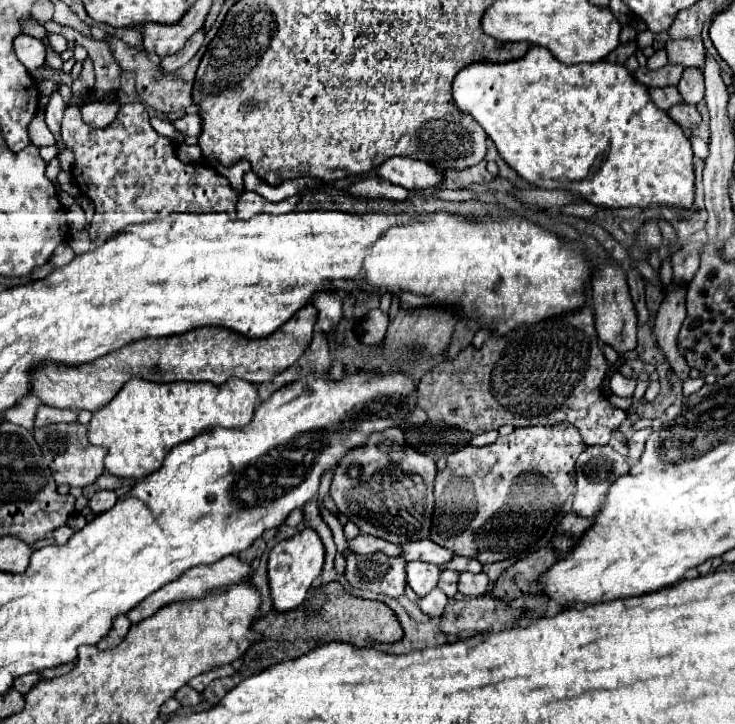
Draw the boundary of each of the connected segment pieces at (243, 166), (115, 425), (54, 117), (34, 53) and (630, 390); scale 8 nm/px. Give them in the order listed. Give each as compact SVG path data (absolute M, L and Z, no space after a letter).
M208 159L208 165L210 167L216 167L218 171L220 171L220 175L226 175L228 179L230 179L230 185L236 189L236 191L244 191L244 183L242 183L242 177L244 177L244 173L246 171L250 171L250 163L248 161L236 161L234 165L230 165L230 167L224 167L222 163L218 163L216 159Z
M130 379L104 409L92 415L88 439L92 445L108 449L104 465L116 477L142 479L160 469L162 459L178 443L190 441L210 427L244 427L252 421L256 409L256 385L244 379L228 383L150 383Z
M56 89L56 91L50 95L48 107L46 107L46 125L48 125L48 129L50 129L54 135L60 133L62 113L64 113L64 101L62 101L62 97L60 97L60 91Z
M18 35L14 39L14 51L16 51L18 59L24 63L24 67L32 75L34 75L34 71L38 71L44 65L44 51L46 51L46 47L38 39L32 39L28 35Z
M616 373L616 375L612 375L612 379L610 379L609 382L609 387L615 395L630 397L630 395L634 395L636 381L634 381L634 379L626 379L622 373Z

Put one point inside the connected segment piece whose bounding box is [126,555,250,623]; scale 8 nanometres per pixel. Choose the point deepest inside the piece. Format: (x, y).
(196, 582)

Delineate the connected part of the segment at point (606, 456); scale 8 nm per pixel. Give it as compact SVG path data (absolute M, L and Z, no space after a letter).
M610 445L586 447L576 461L576 499L574 511L582 517L594 517L604 505L608 487L630 471L626 459Z

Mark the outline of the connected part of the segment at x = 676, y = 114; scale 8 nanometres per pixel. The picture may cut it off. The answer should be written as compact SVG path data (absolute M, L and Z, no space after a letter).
M682 105L682 107L674 107L668 113L682 129L696 129L700 125L700 111L692 105Z

